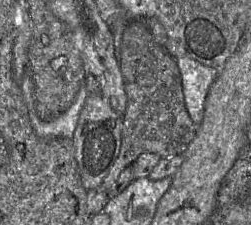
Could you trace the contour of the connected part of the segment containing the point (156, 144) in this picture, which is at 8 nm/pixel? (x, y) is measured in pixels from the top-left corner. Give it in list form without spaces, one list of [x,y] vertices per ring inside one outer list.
[[[134,18],[124,28],[119,45],[119,67],[127,95],[127,107],[123,115],[120,150],[101,185],[106,191],[114,186],[120,173],[142,153],[155,153],[161,158],[182,155],[196,135],[196,126],[185,107],[177,61],[155,40],[145,19]]]

